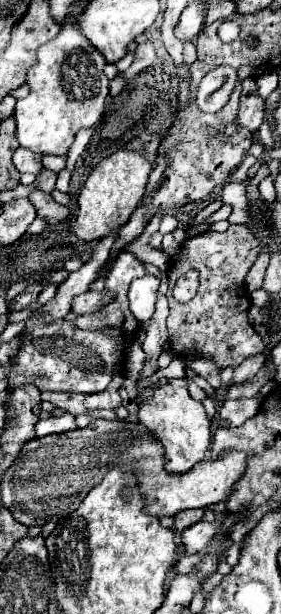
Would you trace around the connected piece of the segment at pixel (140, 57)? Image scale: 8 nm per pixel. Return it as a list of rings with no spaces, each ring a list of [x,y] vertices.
[[[146,41],[146,43],[138,45],[138,47],[136,47],[136,53],[134,53],[134,63],[122,73],[122,77],[130,81],[136,73],[140,73],[140,71],[146,69],[148,65],[152,65],[154,59],[156,59],[156,53],[154,53],[152,41]]]

